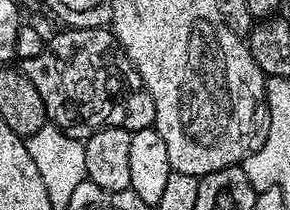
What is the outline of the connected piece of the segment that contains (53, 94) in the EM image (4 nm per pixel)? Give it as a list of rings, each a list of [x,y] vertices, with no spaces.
[[[70,29],[60,30],[52,38],[48,38],[46,47],[35,55],[35,59],[21,61],[21,72],[31,79],[35,91],[43,95],[43,107],[48,120],[67,135],[84,139],[95,131],[107,129],[114,125],[120,129],[135,130],[148,129],[155,119],[155,103],[139,75],[139,71],[133,65],[133,60],[123,51],[123,47],[117,42],[117,37],[108,29]]]

